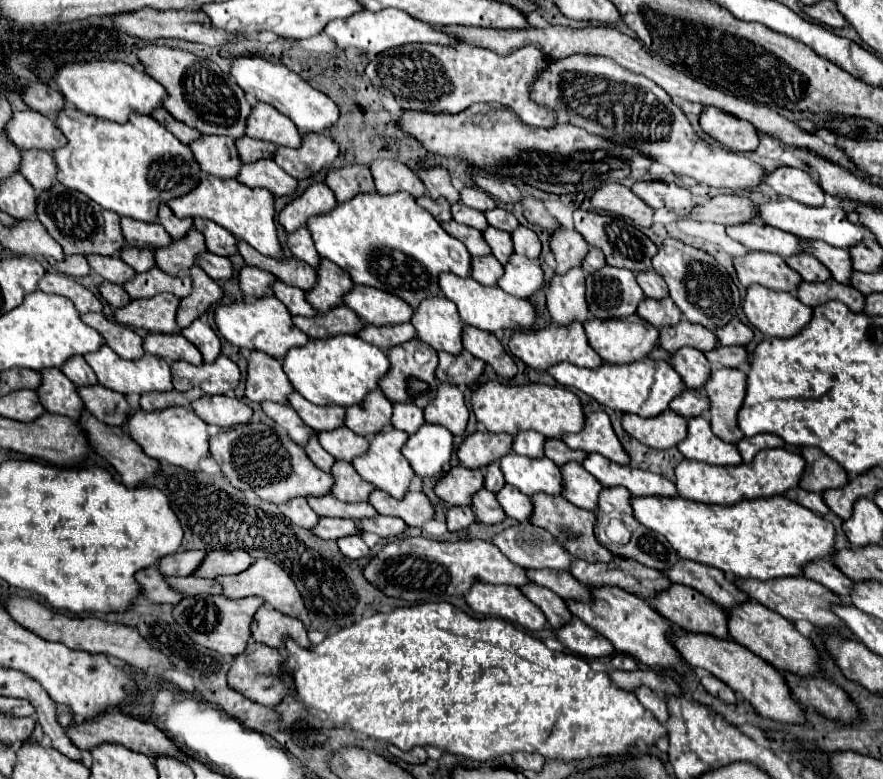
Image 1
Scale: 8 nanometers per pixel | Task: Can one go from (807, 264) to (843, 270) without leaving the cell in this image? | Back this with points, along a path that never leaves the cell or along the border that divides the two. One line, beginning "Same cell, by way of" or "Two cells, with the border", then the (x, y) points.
Two cells, with the border (804, 252), (819, 259), (831, 271), (832, 278)

